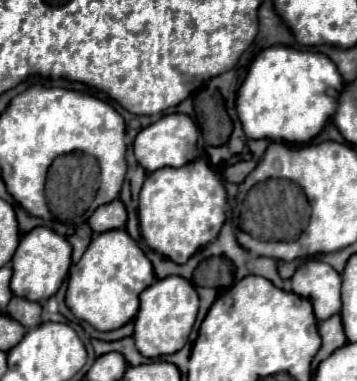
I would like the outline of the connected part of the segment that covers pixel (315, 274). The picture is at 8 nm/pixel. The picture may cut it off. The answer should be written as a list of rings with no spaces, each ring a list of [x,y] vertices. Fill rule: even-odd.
[[[307,261],[291,277],[291,291],[311,301],[319,321],[341,311],[341,275],[323,261]]]

